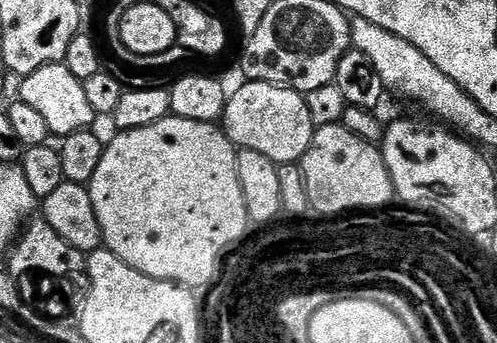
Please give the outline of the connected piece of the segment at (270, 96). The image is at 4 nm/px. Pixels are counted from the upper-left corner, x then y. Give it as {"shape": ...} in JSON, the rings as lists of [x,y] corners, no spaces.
{"shape":[[[270,82],[242,83],[234,94],[232,91],[228,95],[225,104],[223,129],[229,141],[243,150],[263,152],[263,156],[278,164],[300,163],[311,148],[315,129],[306,95]]]}

